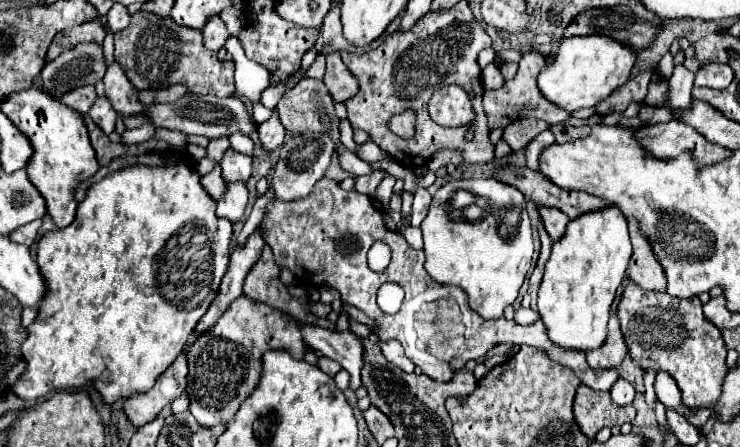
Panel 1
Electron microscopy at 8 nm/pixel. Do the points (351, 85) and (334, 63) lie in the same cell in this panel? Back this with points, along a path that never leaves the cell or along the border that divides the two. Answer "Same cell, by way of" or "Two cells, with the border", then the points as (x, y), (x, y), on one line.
Same cell, by way of (339, 75)

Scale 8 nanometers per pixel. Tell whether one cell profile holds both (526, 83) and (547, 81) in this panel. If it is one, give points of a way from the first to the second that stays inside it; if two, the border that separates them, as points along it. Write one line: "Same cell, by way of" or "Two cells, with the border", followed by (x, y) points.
Two cells, with the border (546, 63), (538, 69), (537, 84), (540, 93), (545, 97), (545, 100), (572, 114)

